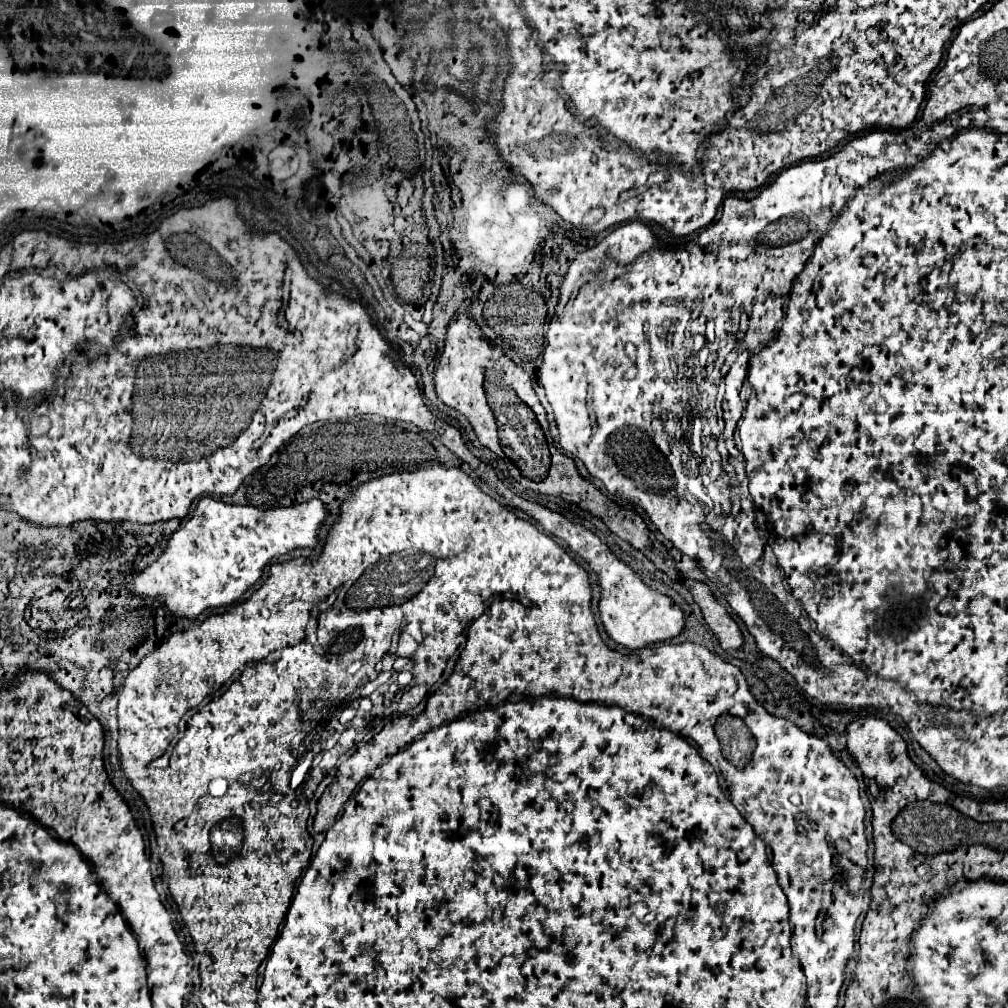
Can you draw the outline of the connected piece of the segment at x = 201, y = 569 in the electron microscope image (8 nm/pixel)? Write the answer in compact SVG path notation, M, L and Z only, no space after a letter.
M203 497L195 515L171 535L163 555L135 575L133 593L139 597L161 597L175 617L195 619L209 607L227 607L259 581L267 563L295 549L315 549L323 519L325 503L319 499L295 507L257 509Z

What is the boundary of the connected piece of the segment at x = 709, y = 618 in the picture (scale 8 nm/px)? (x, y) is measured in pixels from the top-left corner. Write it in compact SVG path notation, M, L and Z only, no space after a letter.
M695 583L693 599L701 607L703 619L707 621L709 629L719 639L719 645L723 649L739 649L743 645L743 637L741 637L737 623L729 617L725 607L713 597L713 593L709 591L709 587L705 583Z

